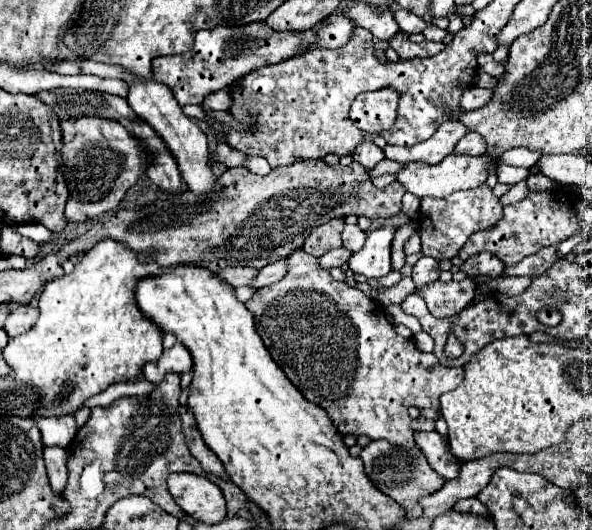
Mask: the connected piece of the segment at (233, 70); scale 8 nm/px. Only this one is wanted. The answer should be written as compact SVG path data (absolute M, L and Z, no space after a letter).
M250 23L244 27L214 27L208 31L198 31L194 47L180 55L156 57L152 61L152 79L170 87L180 105L200 105L208 93L214 93L234 79L256 71L264 65L274 65L294 57L304 43L314 43L314 29L302 33L278 33L266 23Z

